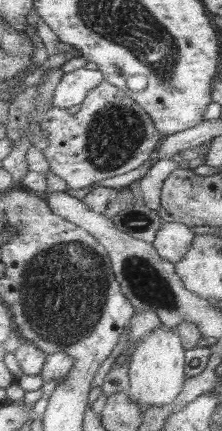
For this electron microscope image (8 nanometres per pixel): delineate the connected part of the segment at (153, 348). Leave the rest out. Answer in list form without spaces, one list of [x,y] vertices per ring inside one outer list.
[[[161,324],[146,334],[143,343],[130,354],[131,386],[128,393],[133,401],[142,406],[143,414],[153,406],[168,405],[182,393],[188,379],[185,374],[185,352],[187,349],[183,346],[183,339],[177,327]]]

